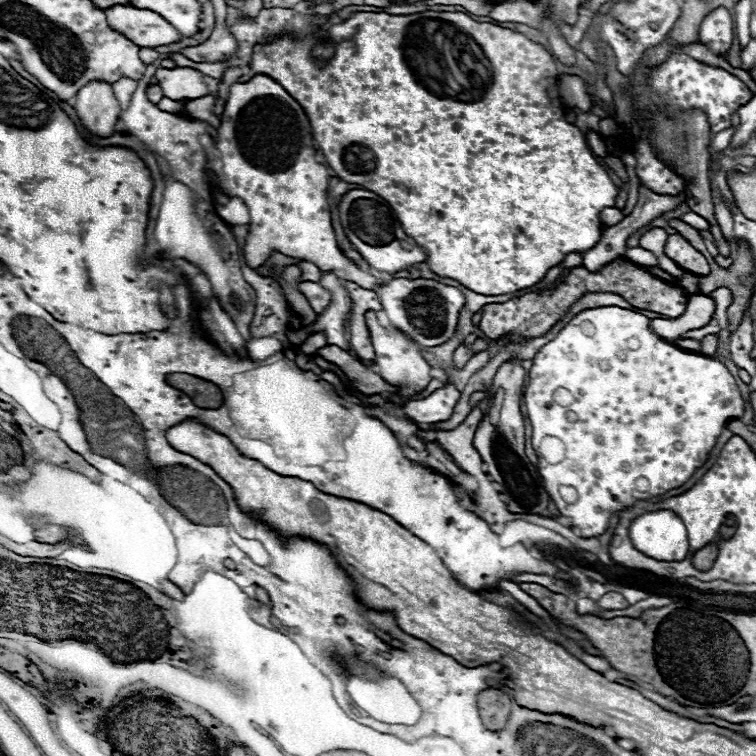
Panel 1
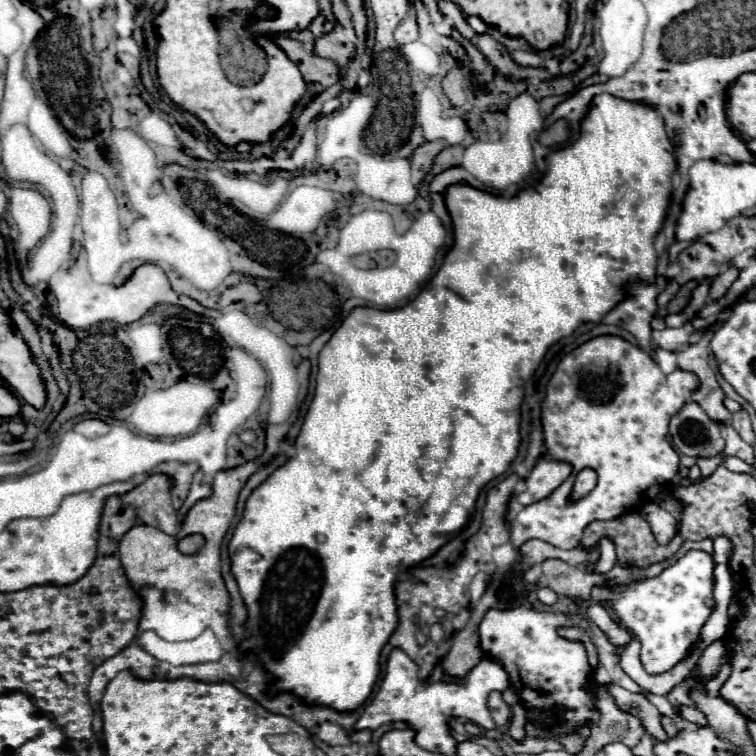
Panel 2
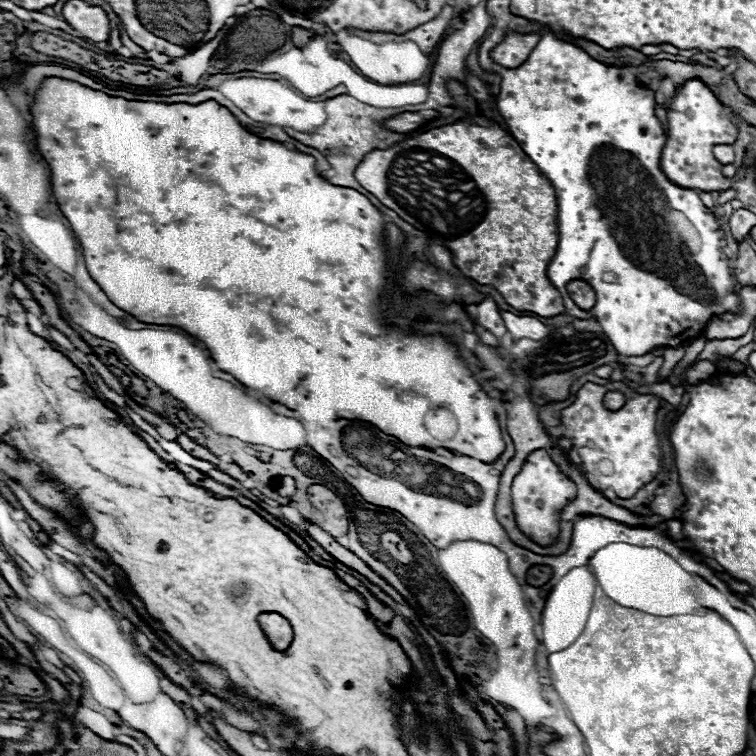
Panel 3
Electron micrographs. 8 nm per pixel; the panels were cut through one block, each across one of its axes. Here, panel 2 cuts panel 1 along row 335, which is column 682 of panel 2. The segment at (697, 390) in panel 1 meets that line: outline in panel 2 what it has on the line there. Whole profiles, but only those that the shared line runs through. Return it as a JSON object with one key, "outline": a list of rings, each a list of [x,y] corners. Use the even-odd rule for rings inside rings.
{"outline":[[[690,550],[674,566],[670,566],[652,580],[644,580],[640,584],[616,588],[616,590],[596,586],[592,590],[592,602],[602,602],[602,600],[610,602],[610,606],[616,610],[620,620],[642,642],[640,658],[646,672],[660,674],[670,670],[676,662],[682,660],[684,652],[690,648],[690,644],[696,642],[702,624],[712,612],[714,606],[712,568],[714,568],[712,554]]]}

